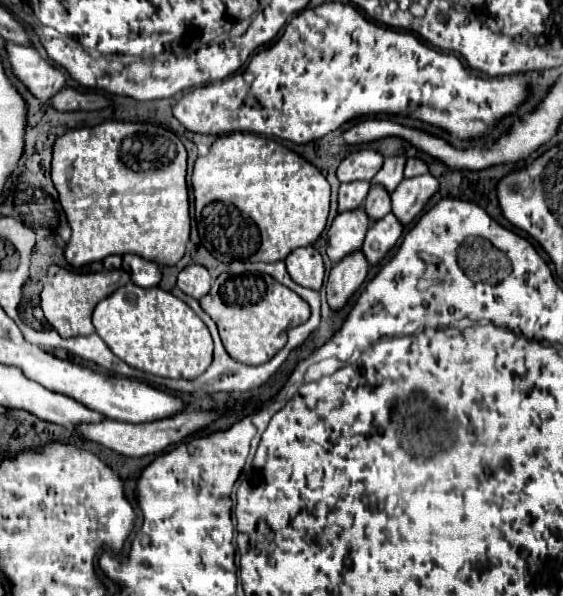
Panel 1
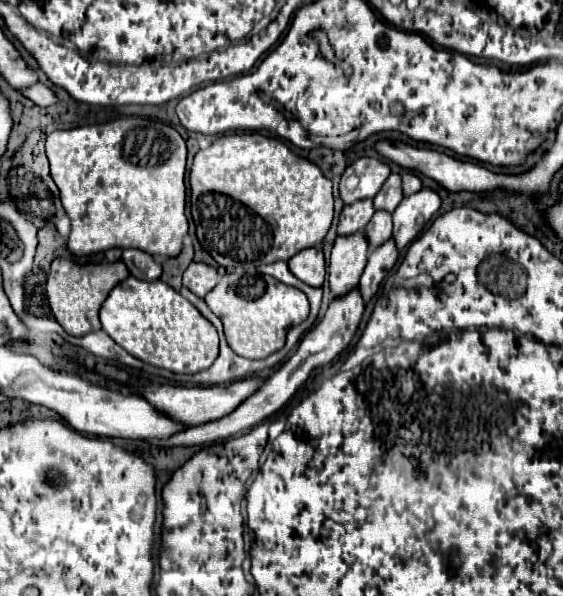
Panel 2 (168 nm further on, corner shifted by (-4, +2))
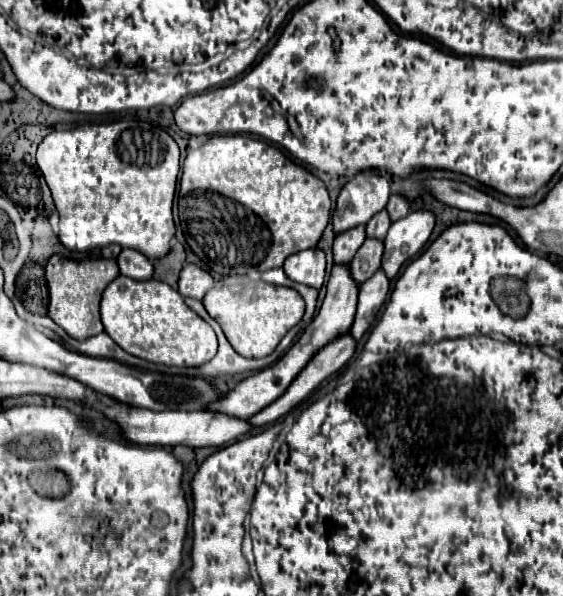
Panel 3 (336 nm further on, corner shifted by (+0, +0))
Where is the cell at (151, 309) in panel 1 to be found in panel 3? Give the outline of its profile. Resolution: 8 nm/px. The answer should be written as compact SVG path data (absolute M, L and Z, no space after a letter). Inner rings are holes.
M115 278L103 292L100 316L105 332L129 354L163 366L201 366L217 352L213 328L197 316L177 290L159 280Z

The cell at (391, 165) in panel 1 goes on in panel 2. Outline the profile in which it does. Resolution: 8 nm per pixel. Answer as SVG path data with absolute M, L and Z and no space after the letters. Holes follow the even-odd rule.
M389 174L387 182L383 184L383 190L379 190L379 194L375 194L373 204L375 210L389 210L393 212L397 208L397 204L403 198L403 188L401 188L401 176L399 174Z

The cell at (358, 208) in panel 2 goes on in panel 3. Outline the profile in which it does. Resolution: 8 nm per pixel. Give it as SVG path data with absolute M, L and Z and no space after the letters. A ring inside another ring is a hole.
M357 226L353 230L337 234L335 244L333 244L335 264L349 264L353 260L355 252L361 248L363 240L365 240L365 226Z

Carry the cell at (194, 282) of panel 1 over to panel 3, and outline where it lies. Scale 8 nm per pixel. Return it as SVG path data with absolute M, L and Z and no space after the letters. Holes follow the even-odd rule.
M185 264L179 276L179 292L181 296L191 296L195 300L203 300L203 296L213 288L215 280L209 272L195 264Z

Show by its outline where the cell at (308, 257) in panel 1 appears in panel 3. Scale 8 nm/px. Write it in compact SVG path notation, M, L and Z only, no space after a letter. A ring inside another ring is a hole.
M309 248L285 260L283 270L293 282L321 288L325 282L325 254L319 248Z

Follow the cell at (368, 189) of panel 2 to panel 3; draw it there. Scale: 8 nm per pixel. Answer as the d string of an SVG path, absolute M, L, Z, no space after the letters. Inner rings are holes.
M373 172L357 174L343 186L337 198L337 208L333 214L335 234L367 224L371 216L375 216L387 206L389 196L391 192L387 178Z

